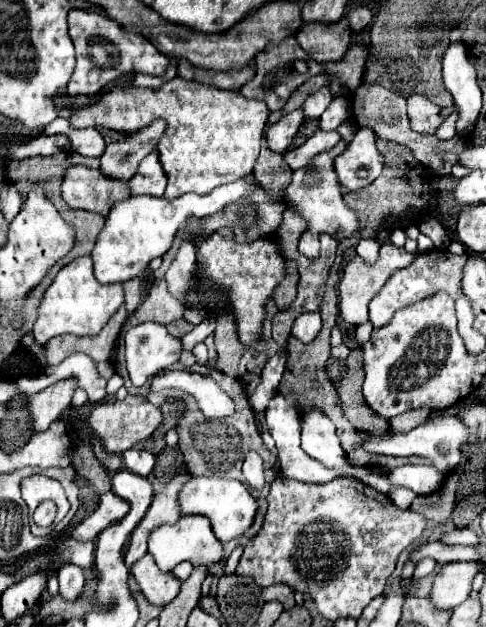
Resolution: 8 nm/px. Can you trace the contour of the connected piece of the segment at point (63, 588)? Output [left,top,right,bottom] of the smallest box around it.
[57,564,85,600]

